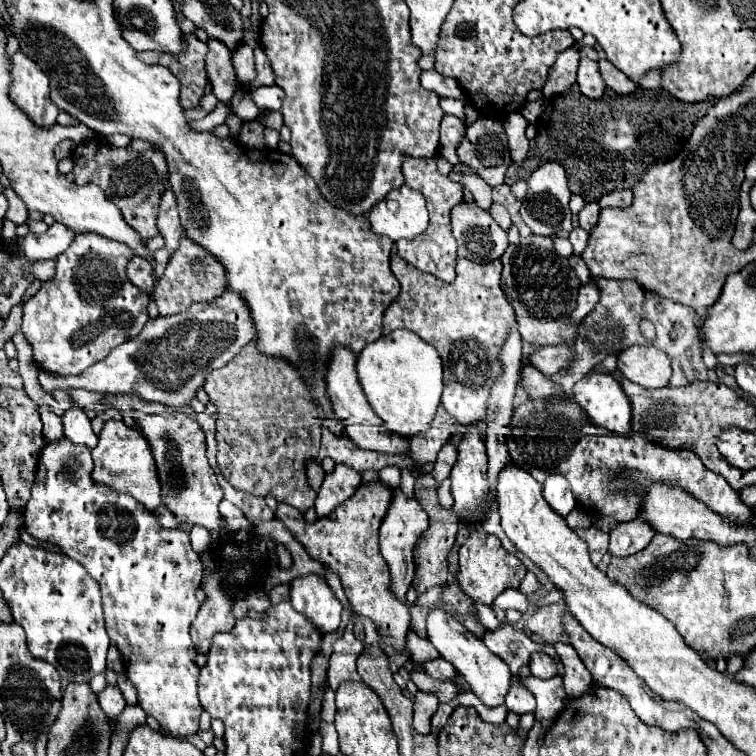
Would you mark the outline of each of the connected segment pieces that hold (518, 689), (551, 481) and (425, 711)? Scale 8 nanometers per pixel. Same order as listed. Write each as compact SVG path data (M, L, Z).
M516 684L510 688L510 692L506 696L506 706L508 706L508 710L512 710L516 714L526 714L526 712L536 710L536 700L524 686Z
M556 474L548 476L542 490L544 490L546 502L562 518L566 518L576 508L576 500L574 500L574 496L572 496L572 492L568 488L568 480L564 476L556 476Z
M418 692L414 696L414 730L418 734L430 734L430 720L436 712L438 700L434 694Z

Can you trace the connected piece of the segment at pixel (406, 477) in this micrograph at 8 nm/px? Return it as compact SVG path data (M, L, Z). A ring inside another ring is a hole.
M410 468L401 469L401 481L399 487L408 498L414 497L415 480L416 477Z

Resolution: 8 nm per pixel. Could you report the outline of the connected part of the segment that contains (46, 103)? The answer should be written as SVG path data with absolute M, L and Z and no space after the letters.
M16 52L10 58L10 62L12 62L10 100L16 102L24 114L32 116L36 126L42 128L54 126L60 110L50 100L48 76L24 52Z

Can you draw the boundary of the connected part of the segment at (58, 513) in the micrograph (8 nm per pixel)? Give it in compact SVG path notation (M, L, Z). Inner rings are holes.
M60 440L60 442L50 442L42 454L40 454L40 460L38 460L38 472L36 472L36 484L32 488L32 498L28 500L26 504L26 532L30 532L36 540L48 540L52 544L58 544L66 556L70 556L72 560L78 560L86 572L98 580L100 588L102 588L102 606L104 606L104 620L106 620L106 630L108 630L108 636L110 640L118 646L122 658L124 658L124 668L132 680L132 684L138 688L138 706L152 718L158 720L160 728L172 736L188 736L188 734L194 734L198 732L198 718L202 714L202 704L198 700L198 694L196 694L196 682L198 682L198 666L194 664L194 658L196 658L196 648L190 640L190 624L192 620L196 618L198 614L198 608L200 608L200 602L196 600L194 592L196 588L200 586L202 582L202 562L198 558L198 554L192 550L190 546L190 538L188 538L188 532L182 530L182 528L174 528L174 530L168 530L168 528L162 528L158 524L158 520L154 518L152 512L148 512L144 506L140 506L132 496L128 494L120 494L104 484L96 484L92 478L90 478L90 472L92 472L92 456L90 456L90 450L86 446L78 446L78 444L72 444L70 440Z

